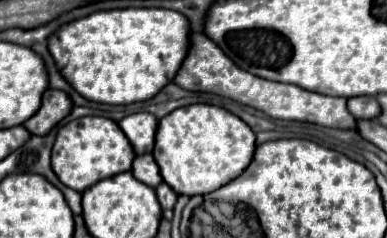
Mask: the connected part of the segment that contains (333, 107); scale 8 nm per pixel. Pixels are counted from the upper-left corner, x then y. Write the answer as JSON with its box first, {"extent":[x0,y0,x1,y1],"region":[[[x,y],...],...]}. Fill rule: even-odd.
{"extent":[175,33,357,129],"region":[[[203,33],[191,35],[191,49],[189,49],[189,55],[183,61],[183,65],[175,77],[175,83],[187,91],[215,93],[215,95],[235,99],[243,105],[249,105],[253,109],[263,111],[265,115],[269,115],[273,119],[307,121],[307,123],[317,123],[317,125],[335,127],[335,129],[355,129],[357,127],[357,119],[353,115],[349,115],[345,97],[327,97],[327,95],[315,93],[315,91],[301,89],[291,83],[277,83],[277,81],[269,81],[269,79],[261,79],[257,75],[251,75],[249,71],[239,69],[223,53],[223,49],[217,47]]]}

